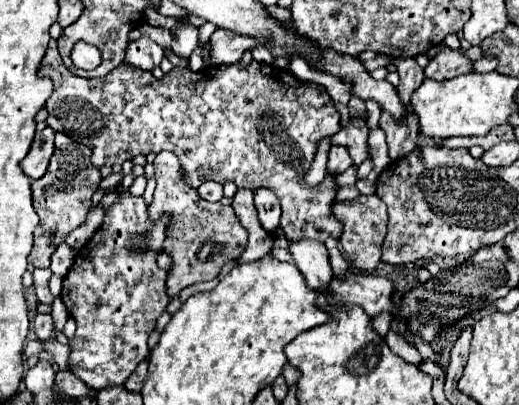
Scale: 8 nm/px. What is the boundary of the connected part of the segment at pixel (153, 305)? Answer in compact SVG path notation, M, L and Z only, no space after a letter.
M128 191L120 193L118 201L108 209L102 227L78 251L74 265L62 283L62 301L76 321L76 335L70 339L70 371L92 389L122 385L142 359L148 357L148 335L156 327L156 319L168 305L166 271L156 265L156 253L162 251L164 221L152 225L148 221L148 207L142 197L132 197Z

